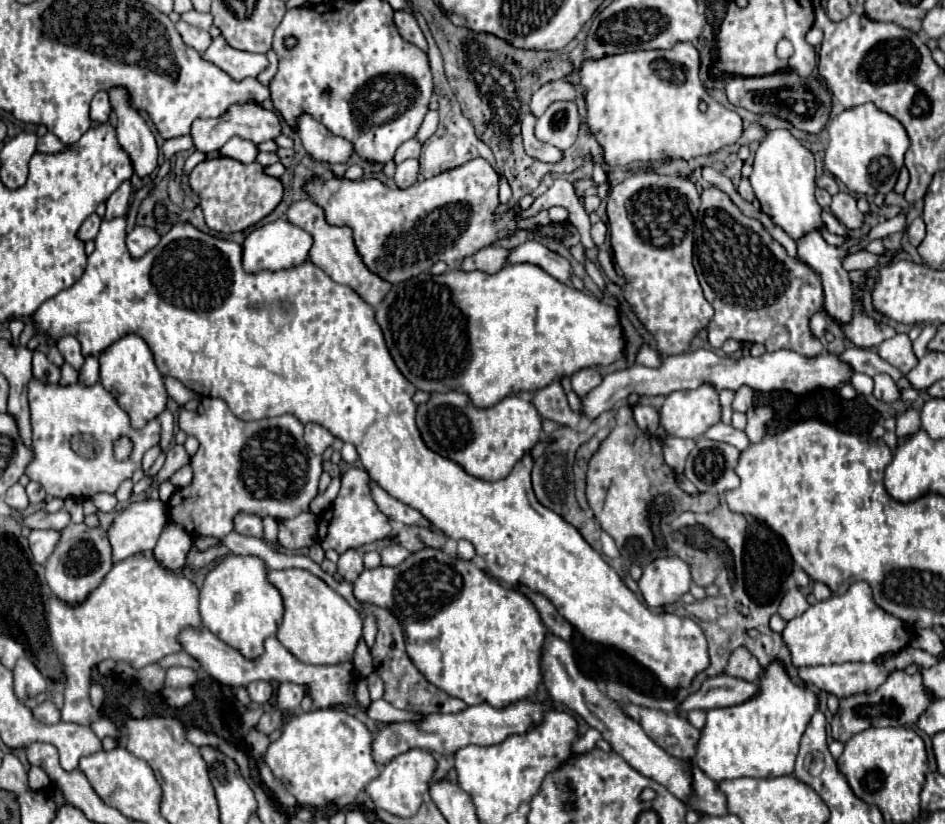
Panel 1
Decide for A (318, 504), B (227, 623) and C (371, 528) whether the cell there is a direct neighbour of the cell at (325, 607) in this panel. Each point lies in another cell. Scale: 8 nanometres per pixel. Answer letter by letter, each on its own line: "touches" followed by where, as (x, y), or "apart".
A: apart
B: touches (281, 599)
C: apart

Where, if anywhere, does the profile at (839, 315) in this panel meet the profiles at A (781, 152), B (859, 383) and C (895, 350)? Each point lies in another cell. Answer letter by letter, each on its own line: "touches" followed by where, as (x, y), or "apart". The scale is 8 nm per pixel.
A: touches (821, 237)
B: apart
C: apart

